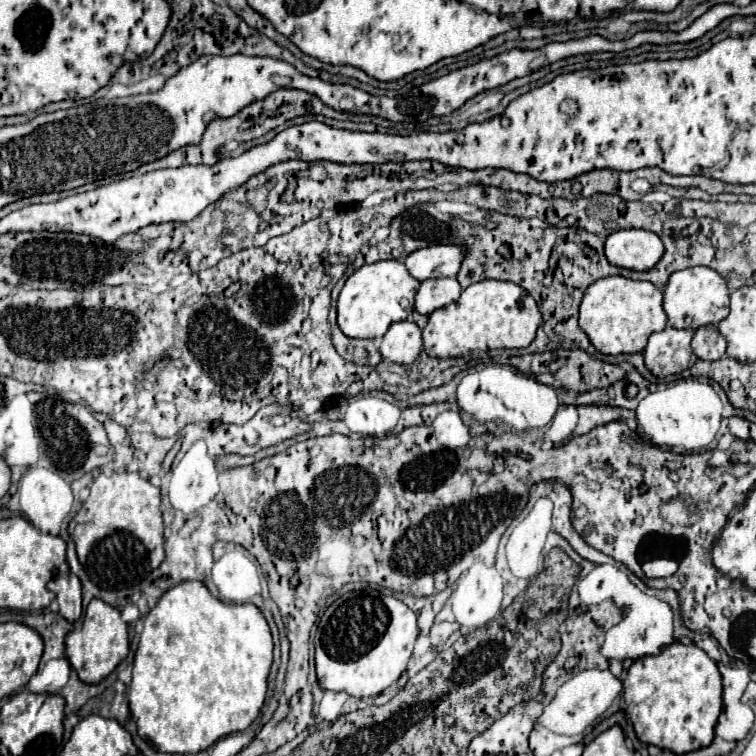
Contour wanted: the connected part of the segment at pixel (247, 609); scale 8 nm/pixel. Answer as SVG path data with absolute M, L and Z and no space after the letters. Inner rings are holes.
M182 581L174 587L170 587L160 597L156 607L150 609L150 613L144 617L144 629L140 633L140 641L138 641L138 649L136 649L136 657L134 657L134 673L132 673L132 683L128 687L128 701L130 701L130 713L138 725L140 737L148 739L162 753L182 753L184 755L184 753L204 751L204 749L212 747L212 743L216 743L220 737L236 733L236 731L244 731L258 717L258 713L266 701L268 675L270 675L270 665L272 665L272 649L274 649L274 643L272 643L270 627L268 627L262 611L256 605L224 603L210 593L210 589L204 585L204 581Z

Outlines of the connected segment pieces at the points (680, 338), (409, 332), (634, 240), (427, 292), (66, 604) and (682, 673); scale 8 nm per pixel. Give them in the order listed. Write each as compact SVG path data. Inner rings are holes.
M666 327L664 331L652 333L648 339L648 345L644 349L644 361L646 367L656 377L676 375L688 367L694 365L696 355L690 347L692 331L686 329L674 329Z
M412 319L392 323L382 337L380 353L386 361L410 365L422 351L422 331Z
M620 229L606 237L604 253L612 265L644 271L652 269L660 261L664 245L652 231Z
M426 279L420 283L420 289L414 297L414 307L422 315L430 315L434 309L440 309L456 301L462 293L462 287L456 279Z
M62 563L54 579L48 583L48 589L56 593L60 605L60 615L68 621L76 621L82 615L82 585L80 579L70 571L68 563Z
M670 643L658 655L636 659L626 671L624 711L630 717L638 739L646 745L688 753L710 745L722 711L722 675L700 647Z

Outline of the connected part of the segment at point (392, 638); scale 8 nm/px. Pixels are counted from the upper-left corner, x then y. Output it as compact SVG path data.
M366 587L366 589L350 591L338 597L324 611L314 635L316 675L318 675L320 687L328 691L346 691L348 695L354 695L354 697L370 697L370 695L382 693L394 681L398 681L398 677L406 671L418 633L420 631L416 625L416 613L394 595Z

